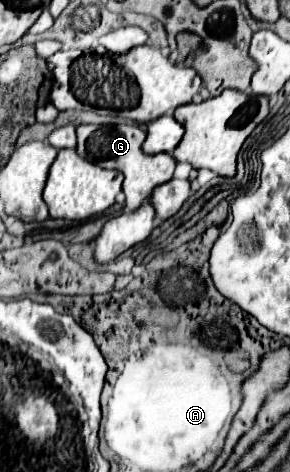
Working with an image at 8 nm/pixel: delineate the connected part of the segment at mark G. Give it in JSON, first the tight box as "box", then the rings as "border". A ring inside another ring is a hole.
{"box":[77,124,175,210],"border":[[[81,124],[77,126],[77,154],[85,160],[99,164],[101,168],[115,168],[123,172],[123,194],[125,194],[125,208],[137,210],[153,192],[155,186],[165,184],[169,178],[173,178],[175,160],[171,154],[155,154],[149,156],[141,150],[141,144],[145,140],[145,132],[137,128],[135,124],[119,124],[119,126],[95,126],[95,124]]]}

